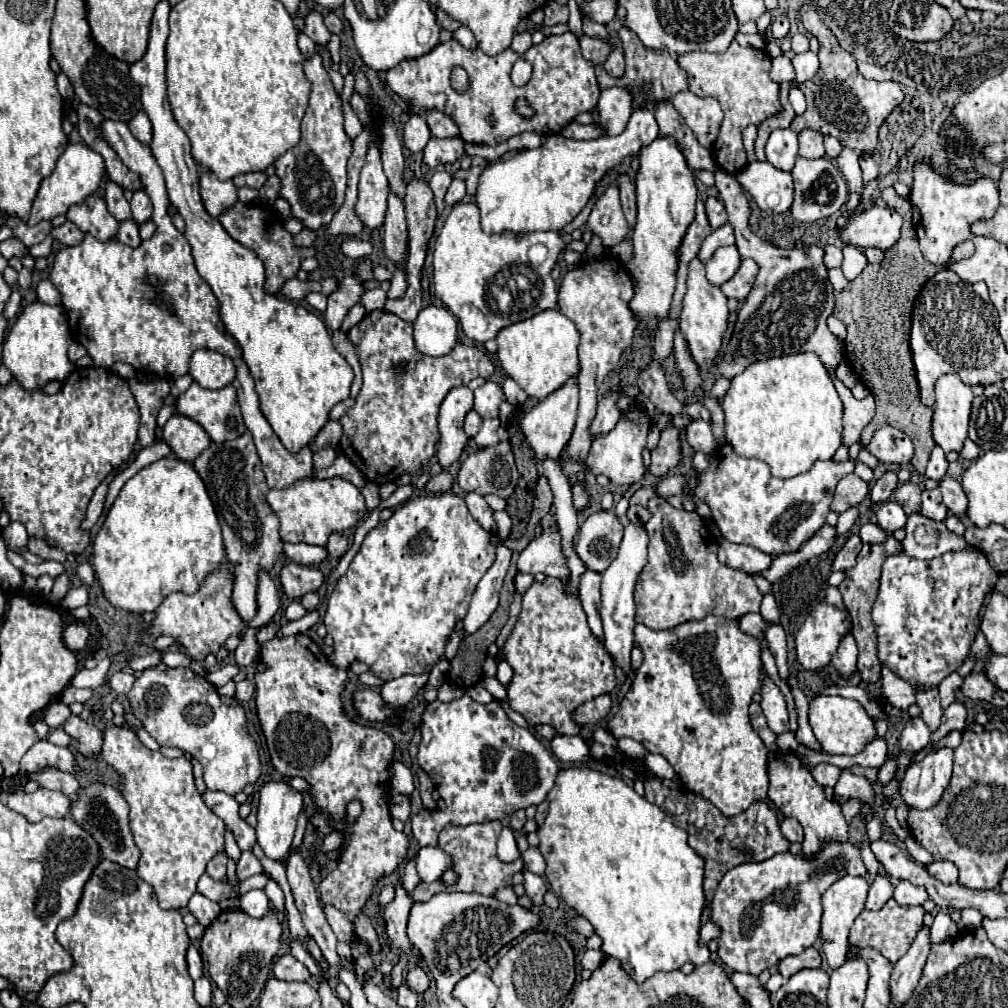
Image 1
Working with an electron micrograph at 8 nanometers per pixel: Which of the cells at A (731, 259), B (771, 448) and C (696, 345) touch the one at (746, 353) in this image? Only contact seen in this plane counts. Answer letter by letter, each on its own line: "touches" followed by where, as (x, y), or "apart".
A: touches (738, 251)
B: touches (788, 354)
C: touches (718, 355)

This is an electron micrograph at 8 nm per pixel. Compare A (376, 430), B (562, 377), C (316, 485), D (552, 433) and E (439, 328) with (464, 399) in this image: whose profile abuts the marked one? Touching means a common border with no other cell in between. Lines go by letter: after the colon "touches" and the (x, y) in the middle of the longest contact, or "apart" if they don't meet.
A: touches (438, 415)
B: apart
C: apart
D: apart
E: apart

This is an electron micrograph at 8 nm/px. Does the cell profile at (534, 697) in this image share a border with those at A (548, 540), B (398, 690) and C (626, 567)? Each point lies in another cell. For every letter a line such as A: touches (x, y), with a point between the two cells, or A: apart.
A: touches (554, 576)
B: apart
C: touches (609, 653)

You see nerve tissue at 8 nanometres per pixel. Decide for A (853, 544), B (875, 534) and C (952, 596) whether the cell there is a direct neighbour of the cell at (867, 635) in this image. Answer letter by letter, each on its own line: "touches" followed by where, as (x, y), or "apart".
A: touches (855, 559)
B: touches (876, 543)
C: touches (874, 603)

